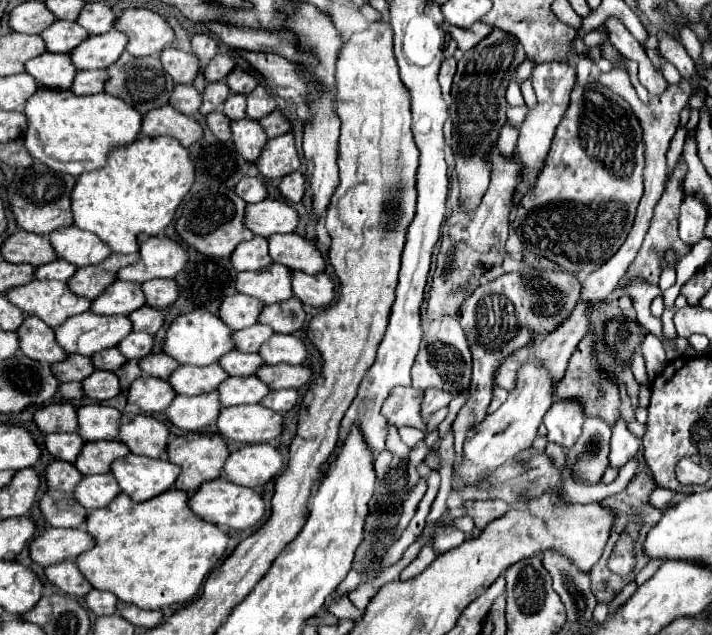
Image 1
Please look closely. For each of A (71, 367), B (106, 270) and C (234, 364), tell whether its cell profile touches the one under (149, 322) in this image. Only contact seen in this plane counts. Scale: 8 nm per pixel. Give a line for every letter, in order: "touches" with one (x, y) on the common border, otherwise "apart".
A: apart
B: apart
C: apart

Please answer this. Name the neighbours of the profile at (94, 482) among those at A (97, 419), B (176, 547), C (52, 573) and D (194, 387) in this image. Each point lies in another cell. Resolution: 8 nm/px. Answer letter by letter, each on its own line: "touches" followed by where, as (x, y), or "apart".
A: apart
B: touches (104, 506)
C: apart
D: apart

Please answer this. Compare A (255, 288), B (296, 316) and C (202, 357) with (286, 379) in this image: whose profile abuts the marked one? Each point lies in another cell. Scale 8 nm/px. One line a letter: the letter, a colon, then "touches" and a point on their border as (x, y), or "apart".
A: apart
B: apart
C: apart

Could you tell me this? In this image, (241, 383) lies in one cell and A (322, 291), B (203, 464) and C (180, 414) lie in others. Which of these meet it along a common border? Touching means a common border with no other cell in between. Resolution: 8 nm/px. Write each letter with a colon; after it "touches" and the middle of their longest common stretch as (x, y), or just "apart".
A: apart
B: apart
C: touches (219, 399)

